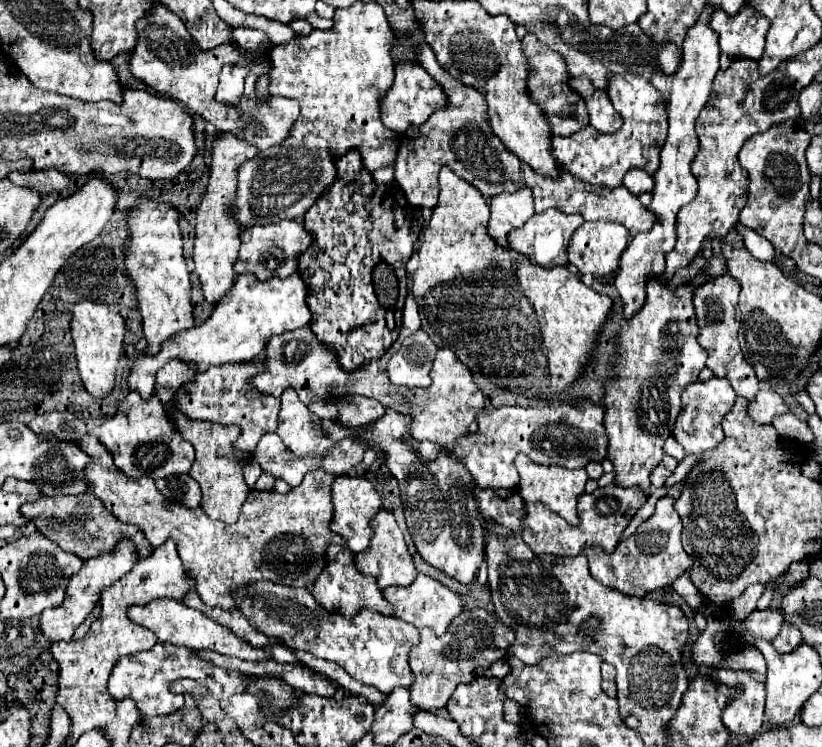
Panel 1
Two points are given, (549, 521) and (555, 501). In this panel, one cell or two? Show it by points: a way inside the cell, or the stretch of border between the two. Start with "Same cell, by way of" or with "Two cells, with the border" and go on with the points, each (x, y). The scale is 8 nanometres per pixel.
Two cells, with the border (527, 502), (541, 502), (551, 512), (555, 512), (555, 514), (564, 518), (569, 524), (577, 524)

